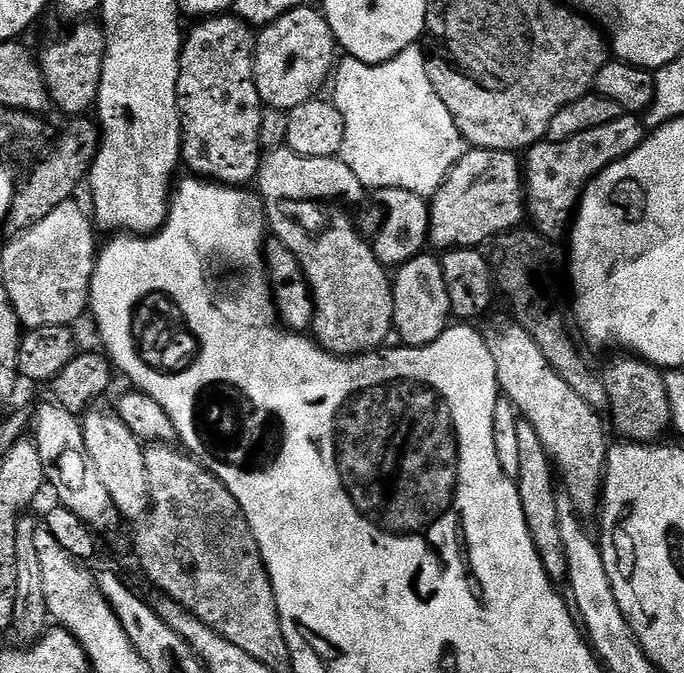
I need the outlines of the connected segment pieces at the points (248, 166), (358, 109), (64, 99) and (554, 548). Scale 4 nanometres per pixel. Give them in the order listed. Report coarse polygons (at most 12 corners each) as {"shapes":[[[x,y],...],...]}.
{"shapes":[[[232,14],[187,33],[182,160],[224,186],[260,173],[257,37]],[[413,46],[344,58],[339,159],[431,198],[462,137]],[[84,28],[39,57],[47,95],[80,118],[93,111],[104,34]],[[518,426],[523,514],[543,568],[568,574],[554,468],[534,426]]]}

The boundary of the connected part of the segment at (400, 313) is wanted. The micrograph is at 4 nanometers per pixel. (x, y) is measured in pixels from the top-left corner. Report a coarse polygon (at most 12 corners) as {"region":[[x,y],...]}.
{"region":[[429,254],[394,276],[392,323],[409,348],[450,324],[444,265]]}

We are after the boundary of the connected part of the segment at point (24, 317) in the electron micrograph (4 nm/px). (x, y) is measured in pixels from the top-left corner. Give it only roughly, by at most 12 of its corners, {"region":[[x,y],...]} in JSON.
{"region":[[75,199],[4,252],[25,329],[89,307],[98,243]]}

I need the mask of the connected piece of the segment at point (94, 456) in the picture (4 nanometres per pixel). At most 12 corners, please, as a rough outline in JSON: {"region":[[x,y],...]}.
{"region":[[89,411],[84,448],[121,517],[150,508],[145,445]]}

